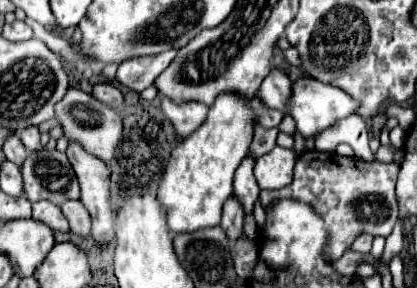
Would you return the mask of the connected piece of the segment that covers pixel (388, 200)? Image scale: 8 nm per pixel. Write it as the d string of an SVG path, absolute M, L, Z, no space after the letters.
M306 150L302 152L294 166L294 182L282 190L266 190L260 192L262 208L270 208L274 200L292 198L310 208L324 220L326 224L326 246L324 256L326 260L338 260L354 242L356 236L368 232L372 236L390 236L396 218L398 218L398 204L394 194L394 180L398 176L398 166L392 164L378 164L378 162L364 162L358 158L344 158L330 152Z

